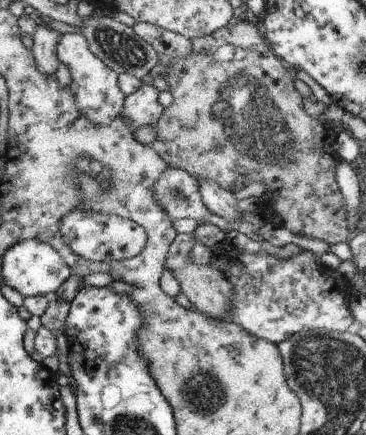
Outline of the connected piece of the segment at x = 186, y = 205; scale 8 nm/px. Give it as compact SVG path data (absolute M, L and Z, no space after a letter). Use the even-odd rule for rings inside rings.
M181 168L165 169L164 174L153 184L152 194L172 220L206 220L217 225L225 233L238 230L249 238L257 229L250 222L229 223L223 217L207 211L208 206L203 205L204 201L201 201L200 182Z

